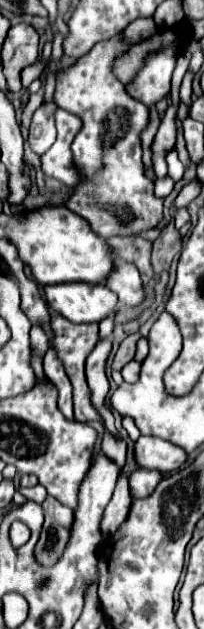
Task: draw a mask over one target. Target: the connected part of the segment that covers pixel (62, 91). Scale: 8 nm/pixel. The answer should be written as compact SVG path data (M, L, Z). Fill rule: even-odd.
M118 33L106 41L96 43L84 57L80 57L72 67L58 73L56 81L56 103L60 109L74 113L82 119L82 129L72 143L72 153L84 183L76 187L76 195L68 199L64 205L88 221L90 229L102 237L114 235L138 235L140 231L152 229L162 219L162 199L154 197L154 183L144 175L142 163L142 145L140 133L148 125L148 107L126 93L126 87L112 73L114 61L124 55L132 43L124 41L124 35ZM96 197L96 203L128 203L140 219L136 219L136 227L132 231L116 231L116 223L112 223L112 215L104 215L96 203L90 203Z

